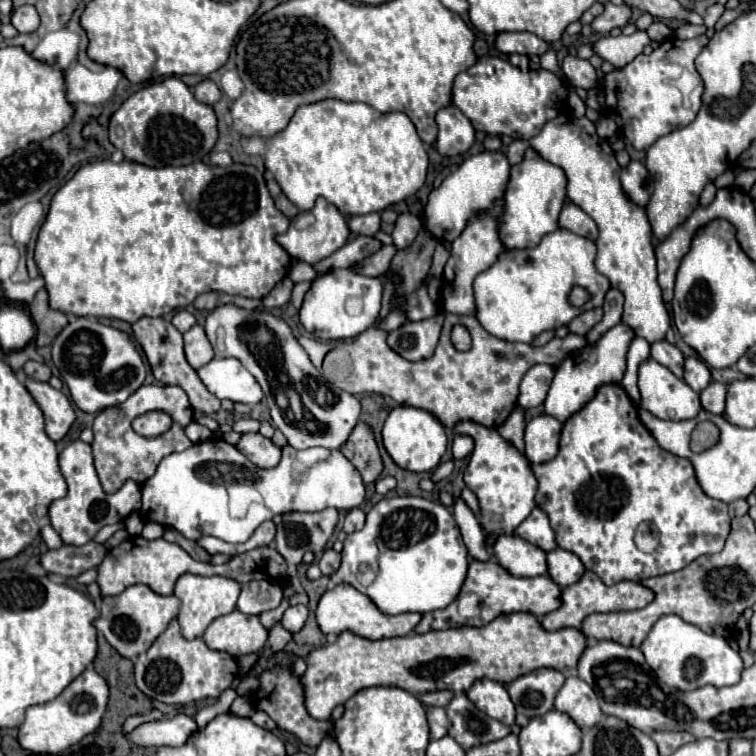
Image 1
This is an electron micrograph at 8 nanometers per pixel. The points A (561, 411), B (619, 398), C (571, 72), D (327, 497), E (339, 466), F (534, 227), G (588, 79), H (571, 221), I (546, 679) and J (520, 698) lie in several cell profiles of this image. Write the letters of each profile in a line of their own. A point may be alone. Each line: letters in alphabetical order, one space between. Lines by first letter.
A
B
C G
D E
F
H
I J

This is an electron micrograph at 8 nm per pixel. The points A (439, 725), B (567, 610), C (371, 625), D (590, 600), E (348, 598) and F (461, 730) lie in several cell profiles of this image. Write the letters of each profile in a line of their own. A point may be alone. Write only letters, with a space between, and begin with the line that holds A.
A
B D
C E
F

